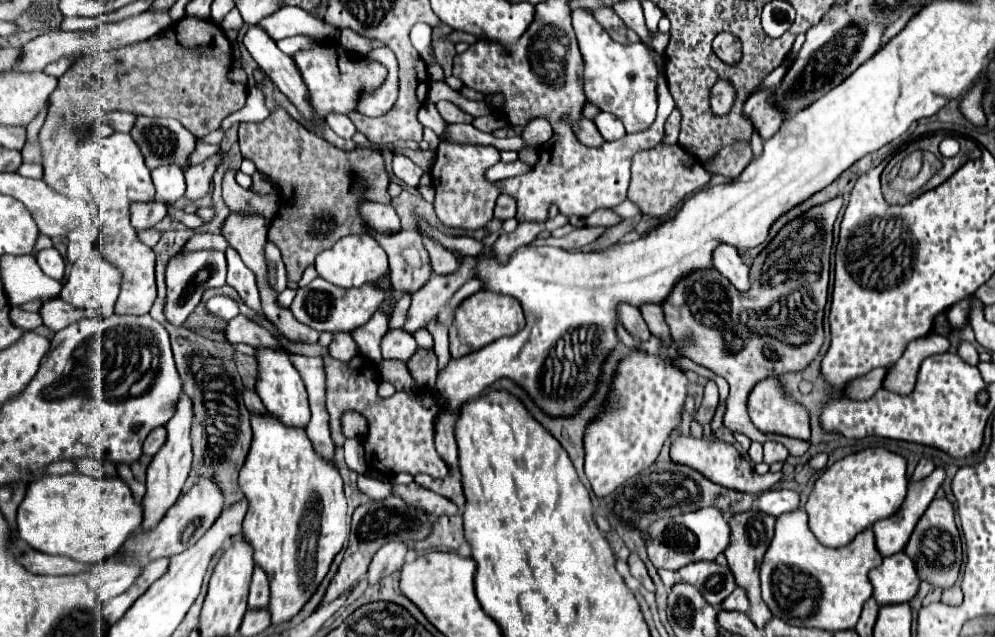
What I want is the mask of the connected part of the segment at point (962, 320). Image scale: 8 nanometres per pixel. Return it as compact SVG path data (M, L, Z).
M972 296L966 298L966 300L962 300L962 302L958 302L958 304L954 304L954 306L948 310L948 322L952 324L954 330L956 330L956 328L962 328L962 326L968 324L968 320L966 320L966 312L968 312L968 304L970 304L970 300L972 300Z

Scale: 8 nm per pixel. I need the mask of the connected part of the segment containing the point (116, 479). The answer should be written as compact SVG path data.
M80 472L62 474L62 476L44 474L34 484L30 482L22 504L18 506L18 518L16 518L18 536L34 550L46 554L70 556L74 560L82 560L88 564L98 564L100 560L106 560L110 554L114 554L118 546L122 546L122 542L142 526L142 520L144 520L144 508L134 498L130 486L120 476L92 478Z

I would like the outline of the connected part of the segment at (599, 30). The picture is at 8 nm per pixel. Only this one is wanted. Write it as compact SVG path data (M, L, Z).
M574 8L572 24L580 44L580 52L584 56L584 92L588 102L596 104L604 112L616 114L626 126L626 132L646 130L656 118L658 70L644 44L622 46L614 42L588 8Z

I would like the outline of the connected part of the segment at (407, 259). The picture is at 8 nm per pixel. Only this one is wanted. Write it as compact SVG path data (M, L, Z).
M368 228L368 234L386 250L390 258L390 280L396 290L412 294L428 282L432 268L420 232L400 230L388 234Z

